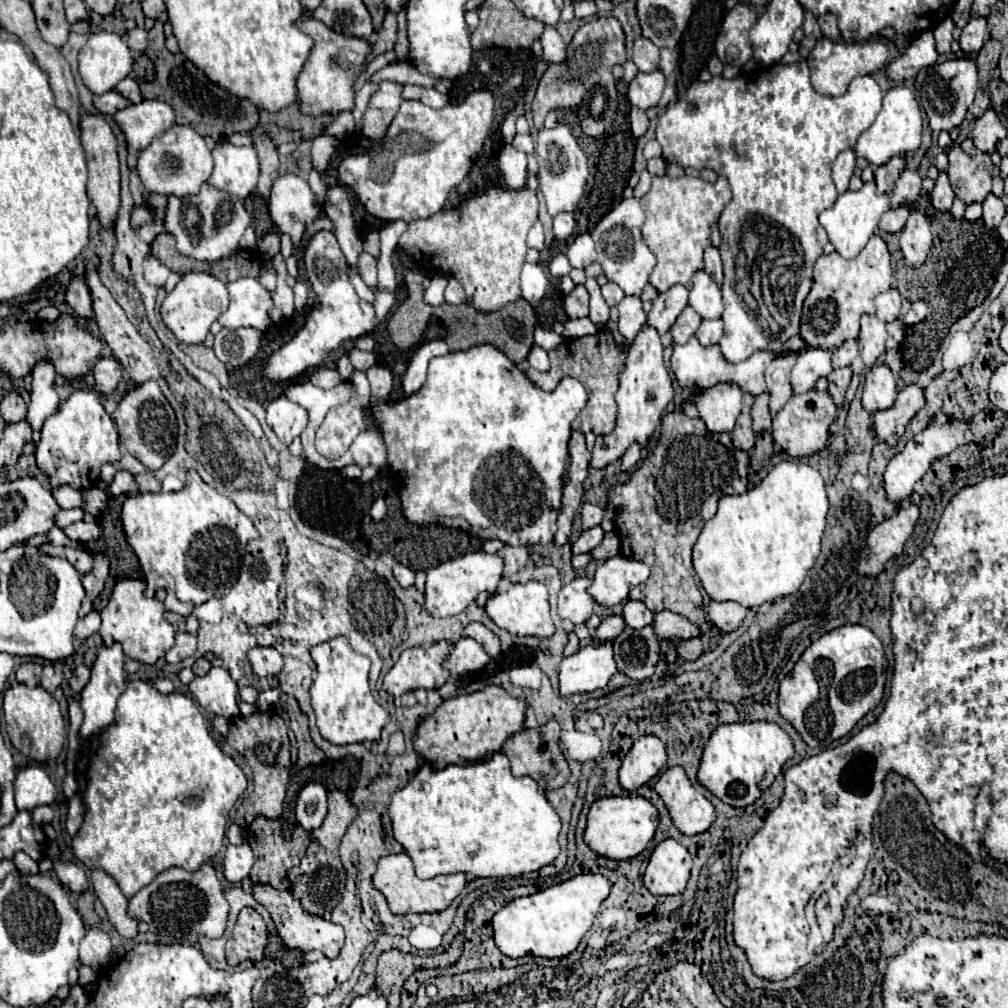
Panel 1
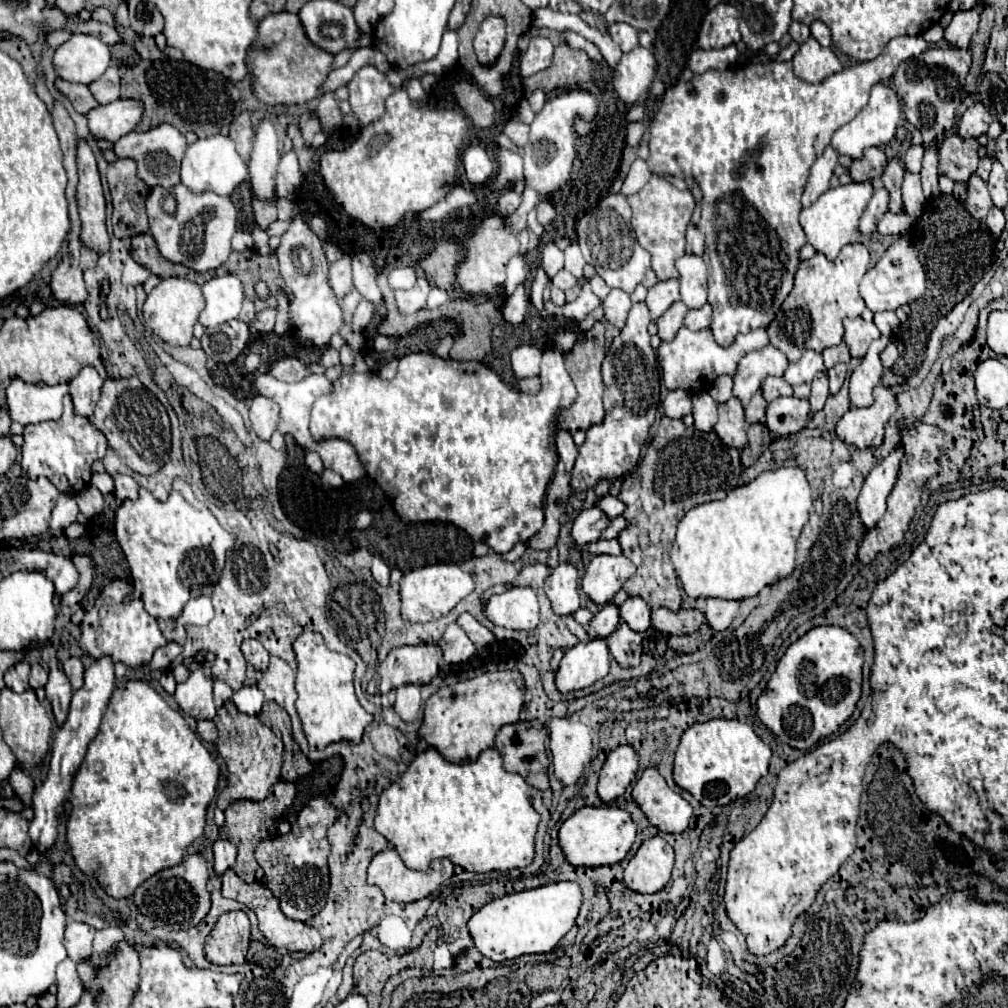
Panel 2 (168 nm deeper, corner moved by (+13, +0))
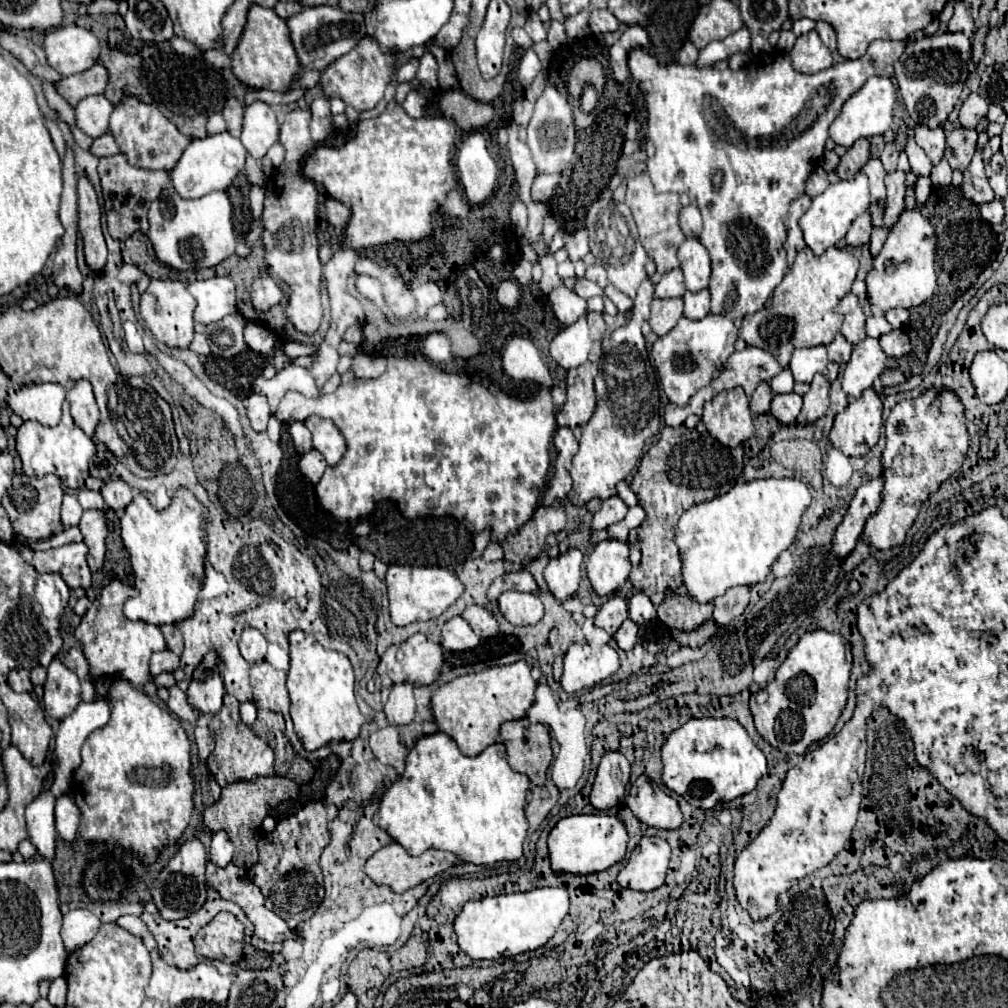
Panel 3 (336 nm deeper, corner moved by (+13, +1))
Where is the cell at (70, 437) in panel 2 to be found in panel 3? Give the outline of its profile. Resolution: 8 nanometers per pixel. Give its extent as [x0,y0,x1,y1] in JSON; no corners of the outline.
[16,406,96,488]

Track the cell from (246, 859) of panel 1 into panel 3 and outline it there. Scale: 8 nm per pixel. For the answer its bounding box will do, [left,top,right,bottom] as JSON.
[210,832,234,866]

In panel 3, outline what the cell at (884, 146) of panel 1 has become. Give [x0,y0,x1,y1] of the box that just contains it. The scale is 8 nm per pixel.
[830,76,896,148]

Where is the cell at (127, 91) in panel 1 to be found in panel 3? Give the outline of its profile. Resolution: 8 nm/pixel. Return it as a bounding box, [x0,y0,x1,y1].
[56,64,110,104]

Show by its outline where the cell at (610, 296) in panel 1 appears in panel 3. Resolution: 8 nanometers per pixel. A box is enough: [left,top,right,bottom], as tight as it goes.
[586,264,608,288]

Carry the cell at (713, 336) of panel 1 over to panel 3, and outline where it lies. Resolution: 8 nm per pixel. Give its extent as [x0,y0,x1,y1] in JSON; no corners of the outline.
[684,292,710,320]

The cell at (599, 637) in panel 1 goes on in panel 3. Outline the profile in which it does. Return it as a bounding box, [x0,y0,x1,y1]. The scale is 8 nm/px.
[594,596,628,636]

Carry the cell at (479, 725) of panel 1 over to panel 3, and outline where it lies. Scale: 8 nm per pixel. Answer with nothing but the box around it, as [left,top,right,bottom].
[430,662,536,756]

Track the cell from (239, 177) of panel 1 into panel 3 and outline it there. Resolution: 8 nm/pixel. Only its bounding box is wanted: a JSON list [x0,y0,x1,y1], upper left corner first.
[170,132,246,198]

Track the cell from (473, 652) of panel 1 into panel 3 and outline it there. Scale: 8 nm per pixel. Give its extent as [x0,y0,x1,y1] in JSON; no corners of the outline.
[442,616,480,652]

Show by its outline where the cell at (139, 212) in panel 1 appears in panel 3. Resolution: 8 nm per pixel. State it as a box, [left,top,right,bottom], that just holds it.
[98,154,170,242]

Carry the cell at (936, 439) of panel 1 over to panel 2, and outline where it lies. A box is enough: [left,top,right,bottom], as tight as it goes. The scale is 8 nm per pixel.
[856,447,904,529]

